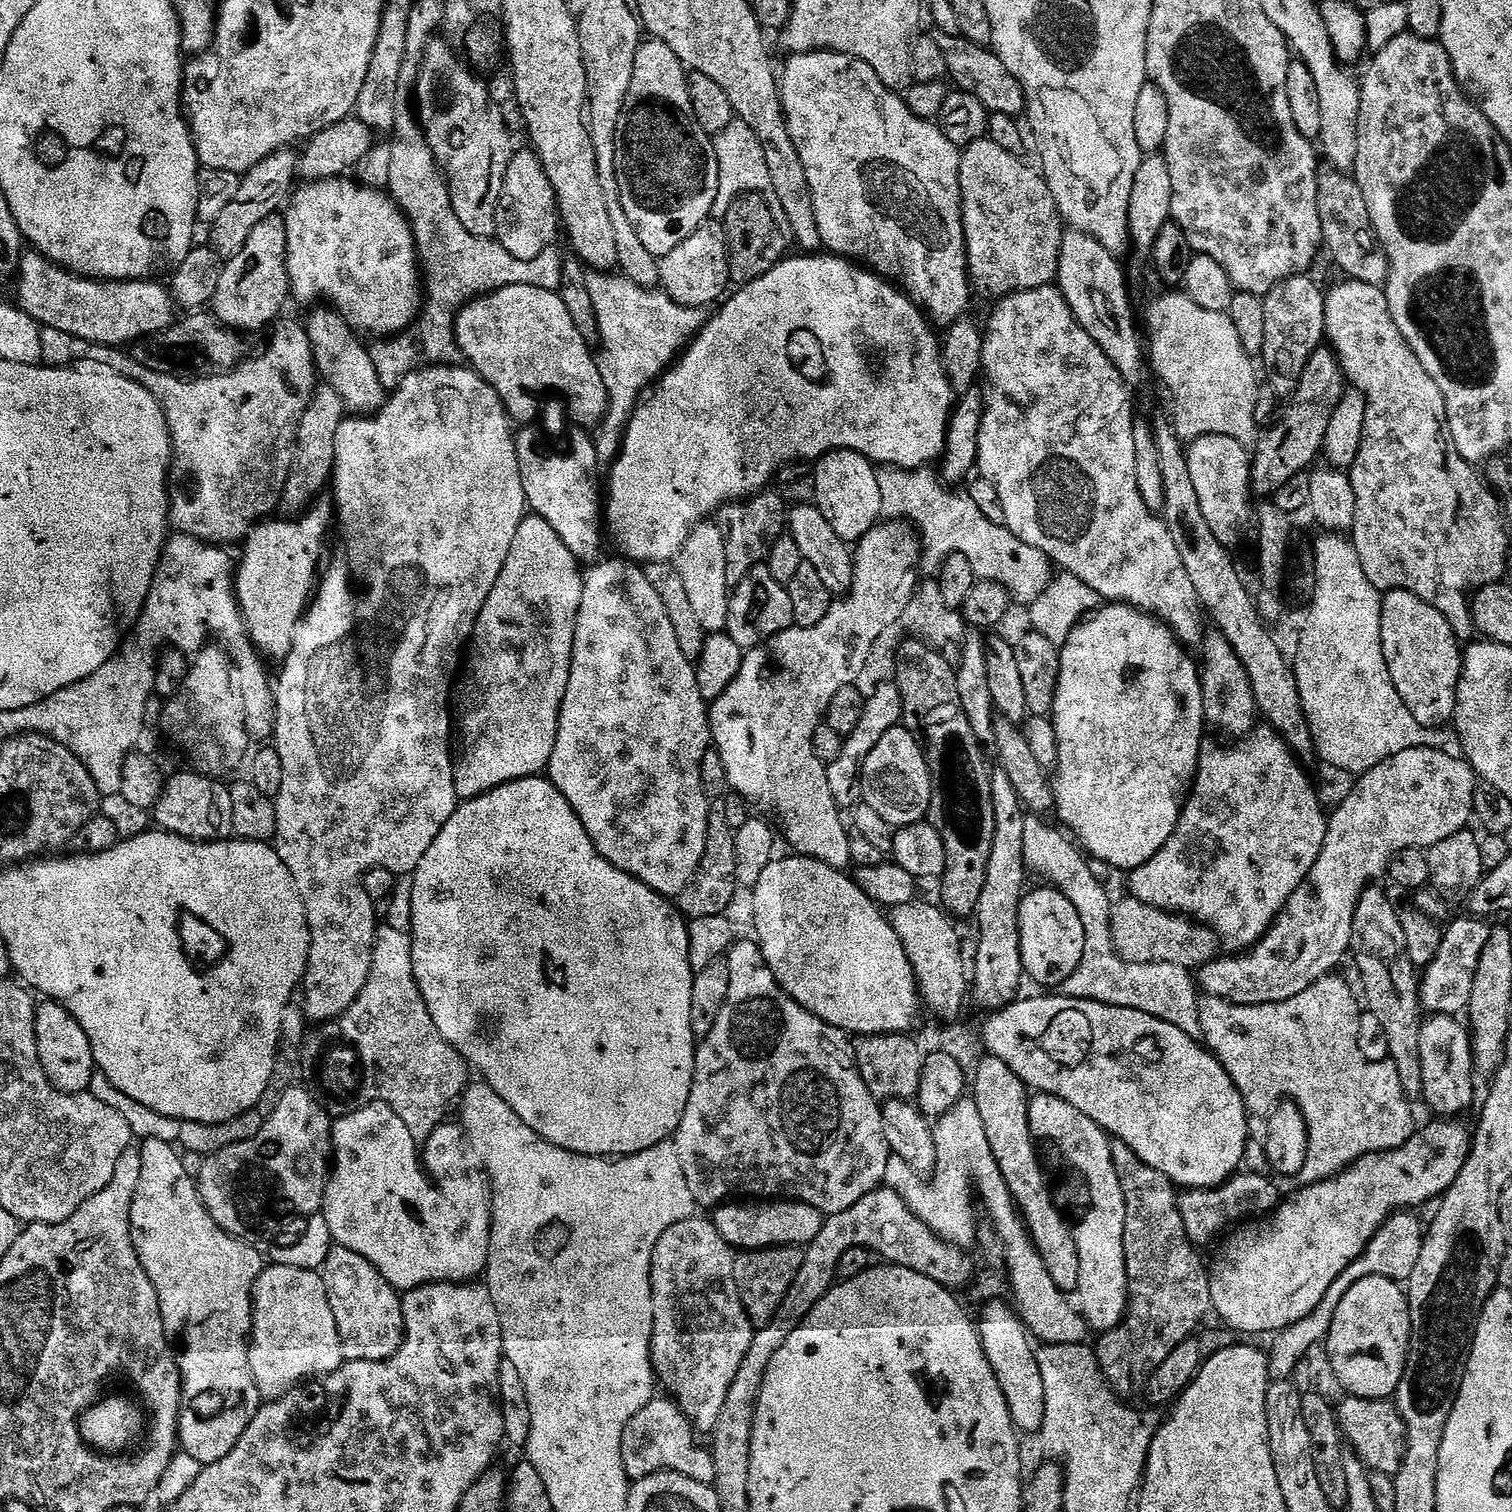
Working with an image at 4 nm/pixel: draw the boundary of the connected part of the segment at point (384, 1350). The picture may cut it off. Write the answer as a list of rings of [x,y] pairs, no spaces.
[[[333,1246],[322,1269],[326,1294],[330,1298],[330,1310],[334,1310],[334,1322],[338,1322],[338,1334],[342,1338],[345,1361],[382,1362],[389,1360],[404,1341],[404,1302],[401,1293],[378,1274],[378,1270],[366,1258]]]

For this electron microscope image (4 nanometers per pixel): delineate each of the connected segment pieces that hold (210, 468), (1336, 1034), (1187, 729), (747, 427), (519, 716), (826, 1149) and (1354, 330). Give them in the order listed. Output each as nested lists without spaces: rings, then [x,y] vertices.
[[[281,319],[271,329],[271,332],[273,331],[272,341],[269,342],[268,349],[257,360],[245,359],[233,372],[228,372],[225,376],[201,376],[191,380],[182,380],[179,376],[158,374],[154,370],[139,364],[131,354],[120,348],[108,348],[105,344],[91,344],[85,340],[79,341],[80,356],[84,359],[81,361],[85,365],[101,364],[107,368],[113,368],[121,376],[133,380],[135,384],[141,384],[150,394],[154,394],[154,398],[159,402],[160,408],[168,420],[168,429],[172,435],[172,467],[168,470],[168,519],[171,527],[177,533],[193,536],[217,546],[232,546],[228,544],[234,543],[235,540],[237,542],[243,541],[255,525],[269,519],[275,513],[272,511],[277,511],[280,508],[280,499],[284,496],[286,478],[290,478],[290,470],[296,453],[298,422],[302,422],[302,414],[306,414],[306,406],[310,406],[312,395],[315,394],[318,387],[318,373],[316,363],[312,357],[312,347],[310,346],[307,327],[301,321],[299,324],[296,320],[283,320]]]
[[[1340,974],[1324,976],[1310,990],[1277,1004],[1250,1006],[1213,996],[1201,999],[1203,1043],[1238,1086],[1249,1113],[1267,1118],[1286,1100],[1293,1100],[1303,1110],[1308,1127],[1308,1153],[1306,1166],[1302,1166],[1298,1177],[1301,1185],[1329,1180],[1366,1154],[1400,1148],[1418,1131],[1418,1123],[1412,1117],[1413,1101],[1404,1092],[1402,1078],[1391,1060],[1370,1062],[1358,1050],[1361,1011],[1357,993],[1356,996],[1352,993]]]
[[[1115,602],[1101,607],[1095,614],[1077,624],[1068,641],[1060,648],[1060,677],[1050,717],[1058,738],[1058,763],[1054,772],[1054,808],[1057,813],[1060,811],[1059,823],[1073,837],[1080,836],[1079,843],[1083,851],[1093,861],[1101,860],[1112,868],[1125,870],[1142,866],[1150,862],[1150,858],[1154,858],[1154,854],[1158,854],[1162,846],[1166,846],[1170,834],[1174,834],[1178,826],[1196,778],[1196,769],[1200,766],[1200,750],[1206,740],[1200,668],[1197,661],[1195,664],[1184,652],[1187,652],[1185,645],[1181,644],[1171,628],[1164,621],[1156,619],[1153,613],[1141,612],[1139,608],[1132,608],[1129,604]]]
[[[835,254],[799,255],[793,260],[782,259],[762,278],[743,285],[736,293],[733,291],[719,305],[720,313],[709,319],[696,339],[684,349],[672,367],[645,391],[637,404],[624,431],[620,452],[606,476],[606,532],[612,535],[621,557],[641,566],[675,561],[676,555],[682,546],[686,546],[692,531],[700,523],[715,517],[733,502],[747,501],[757,492],[765,491],[771,485],[768,483],[775,478],[776,471],[791,460],[815,462],[827,452],[848,448],[862,454],[876,466],[915,470],[943,457],[944,446],[948,443],[950,417],[954,411],[954,393],[944,369],[942,340],[929,317],[895,283],[857,266],[847,258]]]
[[[525,515],[524,520],[518,526],[518,534],[514,534],[510,554],[506,554],[506,566],[502,566],[502,574],[498,574],[498,582],[494,582],[494,590],[490,590],[490,598],[486,598],[486,606],[482,606],[478,614],[478,622],[472,631],[470,644],[471,647],[476,647],[476,652],[469,651],[466,656],[468,677],[465,678],[464,685],[461,688],[459,685],[454,692],[454,728],[458,733],[458,751],[455,753],[452,769],[454,770],[454,790],[457,801],[473,800],[503,784],[509,784],[527,776],[539,776],[547,769],[550,754],[554,754],[560,707],[564,701],[566,686],[570,682],[574,630],[578,622],[578,606],[582,606],[584,577],[581,561],[577,560],[574,554],[570,554],[570,550],[566,550],[566,542],[558,538],[554,526],[550,526],[550,522],[546,522],[538,515]]]
[[[737,939],[727,954],[726,963],[730,970],[730,994],[726,994],[726,1006],[722,1006],[722,1014],[718,1014],[714,1030],[710,1030],[710,1034],[699,1041],[694,1078],[690,1086],[690,1102],[686,1102],[686,1114],[682,1114],[682,1122],[674,1137],[678,1159],[682,1161],[682,1174],[686,1174],[690,1194],[694,1194],[701,1209],[708,1208],[707,1210],[719,1208],[729,1198],[801,1200],[802,1203],[823,1212],[825,1217],[838,1214],[842,1210],[850,1210],[850,1206],[854,1206],[859,1200],[866,1198],[866,1194],[883,1185],[890,1149],[886,1142],[886,1126],[882,1126],[881,1101],[876,1100],[874,1094],[870,1094],[858,1070],[856,1050],[849,1033],[822,1022],[822,1018],[810,1014],[810,1010],[798,1006],[798,1002],[791,1000],[780,989],[774,974],[766,966],[766,958],[755,939]]]
[[[1349,278],[1341,279],[1341,284],[1336,284],[1327,289],[1324,305],[1326,306],[1326,322],[1324,323],[1324,335],[1327,343],[1336,354],[1340,362],[1340,369],[1344,372],[1347,383],[1356,388],[1366,398],[1366,426],[1362,430],[1362,446],[1358,450],[1358,458],[1352,463],[1350,475],[1354,486],[1354,498],[1358,502],[1358,510],[1354,510],[1354,526],[1350,533],[1350,539],[1358,558],[1362,562],[1362,570],[1366,570],[1366,578],[1382,594],[1394,590],[1406,590],[1422,602],[1434,606],[1442,618],[1450,622],[1450,626],[1456,631],[1456,638],[1461,642],[1473,639],[1474,627],[1472,620],[1473,595],[1487,584],[1499,584],[1505,579],[1504,571],[1508,568],[1508,532],[1505,521],[1502,519],[1502,504],[1496,500],[1493,489],[1482,479],[1481,473],[1471,464],[1464,461],[1462,454],[1452,441],[1452,435],[1448,429],[1448,415],[1446,414],[1446,402],[1442,398],[1442,390],[1438,390],[1438,382],[1426,374],[1426,366],[1418,362],[1414,350],[1402,338],[1398,326],[1394,326],[1394,318],[1390,314],[1387,291],[1381,285],[1370,285],[1366,282],[1356,281]]]

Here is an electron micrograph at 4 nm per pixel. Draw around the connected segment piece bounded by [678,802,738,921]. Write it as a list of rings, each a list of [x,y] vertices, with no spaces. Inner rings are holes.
[[[712,802],[708,806],[708,829],[706,830],[706,850],[694,878],[680,891],[678,907],[689,921],[698,918],[723,916],[729,910],[732,899],[738,893],[736,882],[736,833],[726,822],[726,806],[722,802]]]

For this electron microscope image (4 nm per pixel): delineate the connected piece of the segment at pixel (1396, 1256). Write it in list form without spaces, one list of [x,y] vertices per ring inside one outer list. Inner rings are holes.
[[[1397,1214],[1391,1216],[1380,1227],[1375,1238],[1369,1242],[1368,1249],[1336,1279],[1334,1286],[1330,1286],[1330,1290],[1326,1290],[1326,1298],[1322,1298],[1319,1311],[1331,1314],[1334,1310],[1338,1310],[1338,1302],[1342,1302],[1342,1298],[1346,1298],[1346,1290],[1350,1290],[1350,1286],[1354,1286],[1354,1282],[1362,1282],[1362,1278],[1381,1276],[1397,1282],[1406,1282],[1410,1278],[1410,1274],[1414,1274],[1414,1266],[1418,1266],[1418,1254],[1422,1254],[1426,1235],[1425,1225],[1423,1223],[1420,1225],[1420,1220],[1416,1216],[1419,1215]]]

